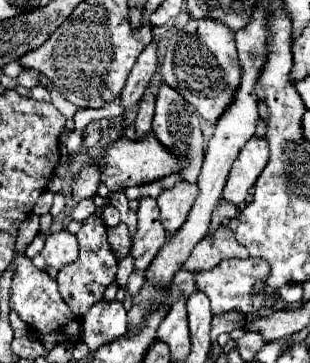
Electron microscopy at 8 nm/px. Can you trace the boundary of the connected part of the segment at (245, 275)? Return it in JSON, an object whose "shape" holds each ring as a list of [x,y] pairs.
{"shape":[[[246,258],[246,260],[222,260],[218,266],[214,266],[208,272],[196,272],[196,286],[202,290],[210,302],[212,302],[212,312],[222,314],[228,310],[238,310],[242,314],[256,312],[260,306],[274,306],[274,308],[284,308],[284,302],[276,296],[266,298],[264,292],[250,296],[252,286],[256,280],[266,280],[268,276],[268,264],[260,258]]]}

